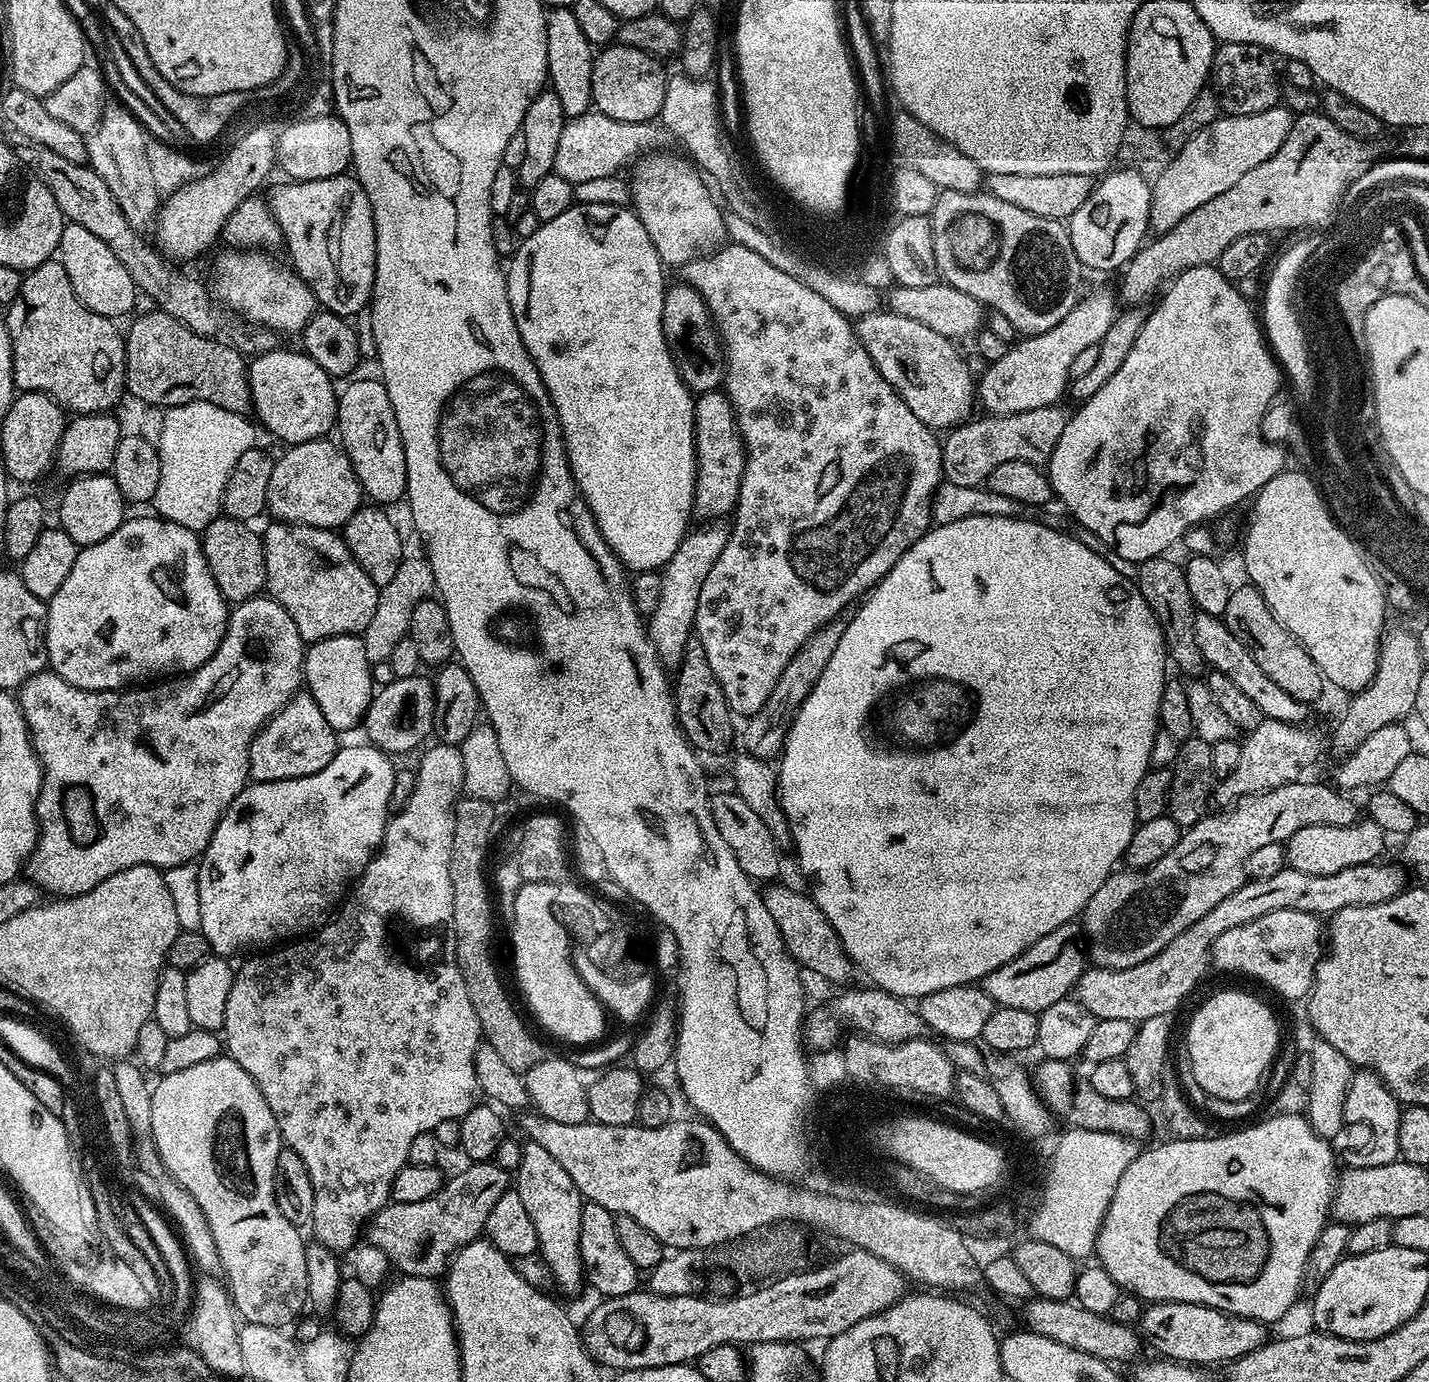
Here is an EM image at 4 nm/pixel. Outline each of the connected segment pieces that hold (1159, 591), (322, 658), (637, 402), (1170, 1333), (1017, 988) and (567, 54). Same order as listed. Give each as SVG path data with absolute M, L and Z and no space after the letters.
M1155 556L1141 563L1136 572L1137 588L1152 609L1162 630L1164 648L1172 666L1176 666L1188 678L1199 677L1206 668L1204 659L1194 637L1193 618L1196 607L1187 589L1183 567L1169 559L1168 556Z
M335 636L313 640L304 654L303 683L308 695L318 702L322 718L330 722L332 731L343 734L347 728L365 719L368 704L374 695L372 663L366 658L366 646L360 636Z
M577 204L566 210L566 214L558 214L558 218L543 221L534 234L523 237L510 257L506 268L508 282L508 301L514 314L514 322L518 326L518 334L522 334L522 342L534 358L538 366L538 374L550 394L564 431L564 445L568 451L568 465L572 476L576 479L576 487L588 509L594 514L598 530L602 538L610 546L610 550L620 559L625 569L633 573L651 572L663 569L665 564L678 550L690 531L694 520L694 494L696 493L696 435L694 434L694 410L696 401L694 394L682 382L668 349L668 343L662 330L662 302L664 301L664 271L666 265L661 260L656 243L646 234L646 226L635 218L620 220L626 214L625 206L606 206L605 204Z
M1152 1302L1140 1313L1138 1331L1161 1357L1191 1366L1231 1362L1258 1350L1269 1339L1269 1329L1258 1320L1232 1316L1210 1306L1186 1302Z
M1063 924L1058 926L1058 930L1050 930L1050 934L1038 938L1034 946L1018 954L1018 958L985 976L982 987L993 1005L1039 1014L1046 1010L1046 1006L1054 1006L1054 1002L1069 999L1078 978L1082 978L1086 969L1086 952L1081 941L1080 944L1076 941L1074 929L1072 924Z
M553 8L547 14L547 68L552 91L562 103L567 119L580 117L592 106L594 46L589 42L571 8Z

